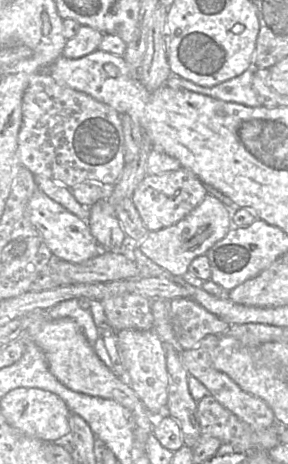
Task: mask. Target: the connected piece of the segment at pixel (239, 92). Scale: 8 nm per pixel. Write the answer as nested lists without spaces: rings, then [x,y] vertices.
[[[250,66],[241,75],[213,87],[200,86],[174,75],[169,78],[167,85],[182,87],[186,90],[226,102],[234,102],[250,107],[259,107],[261,104],[251,85],[252,76],[255,70],[256,69]]]

